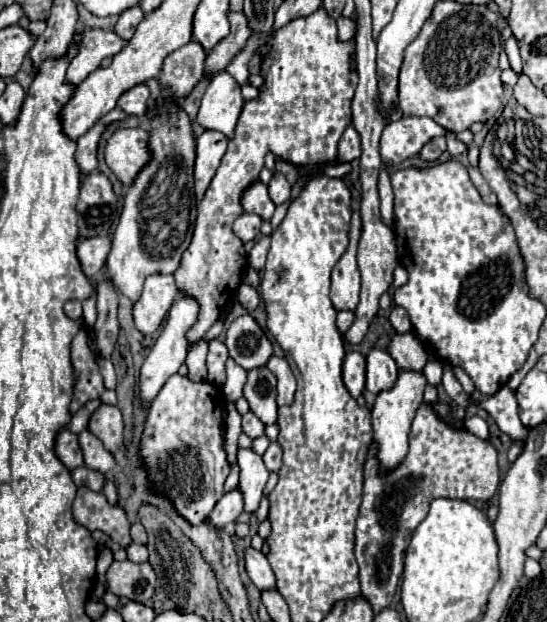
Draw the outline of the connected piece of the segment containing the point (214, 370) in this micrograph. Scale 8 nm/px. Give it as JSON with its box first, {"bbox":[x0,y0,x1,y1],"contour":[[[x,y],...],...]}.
{"bbox":[207,340,227,386],"contour":[[[221,340],[209,342],[207,352],[207,370],[209,370],[209,382],[221,386],[225,382],[225,362],[227,362],[227,346]]]}

